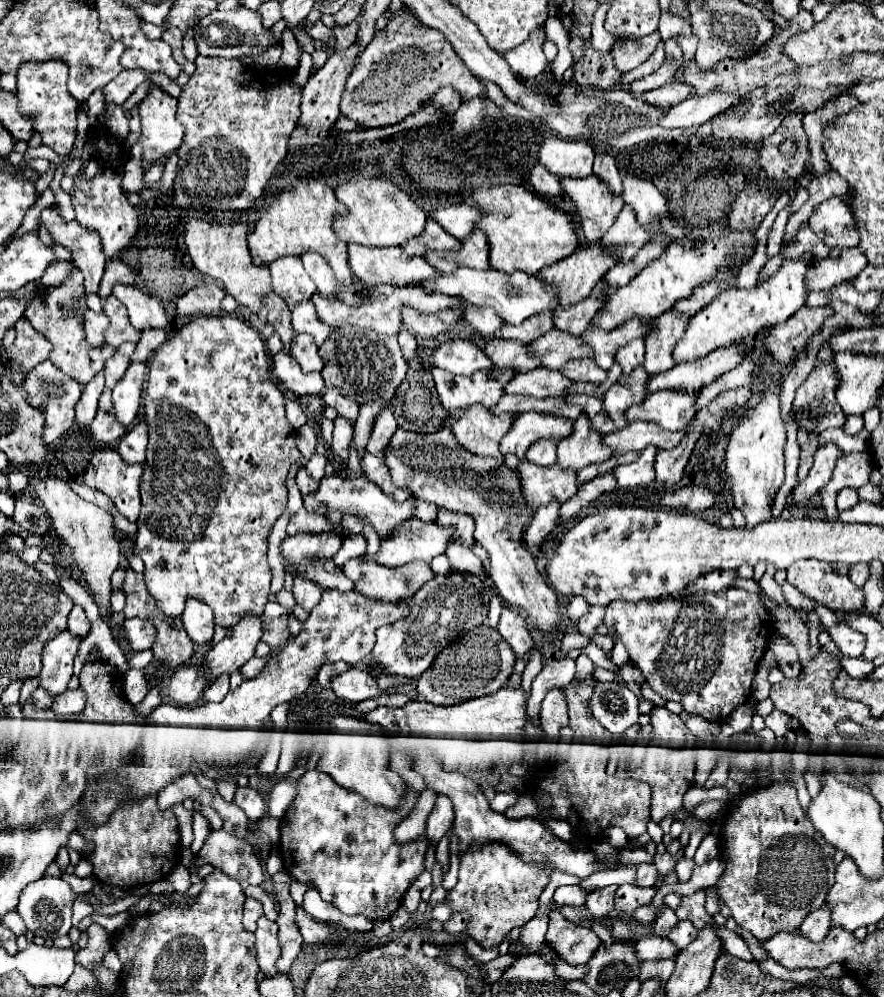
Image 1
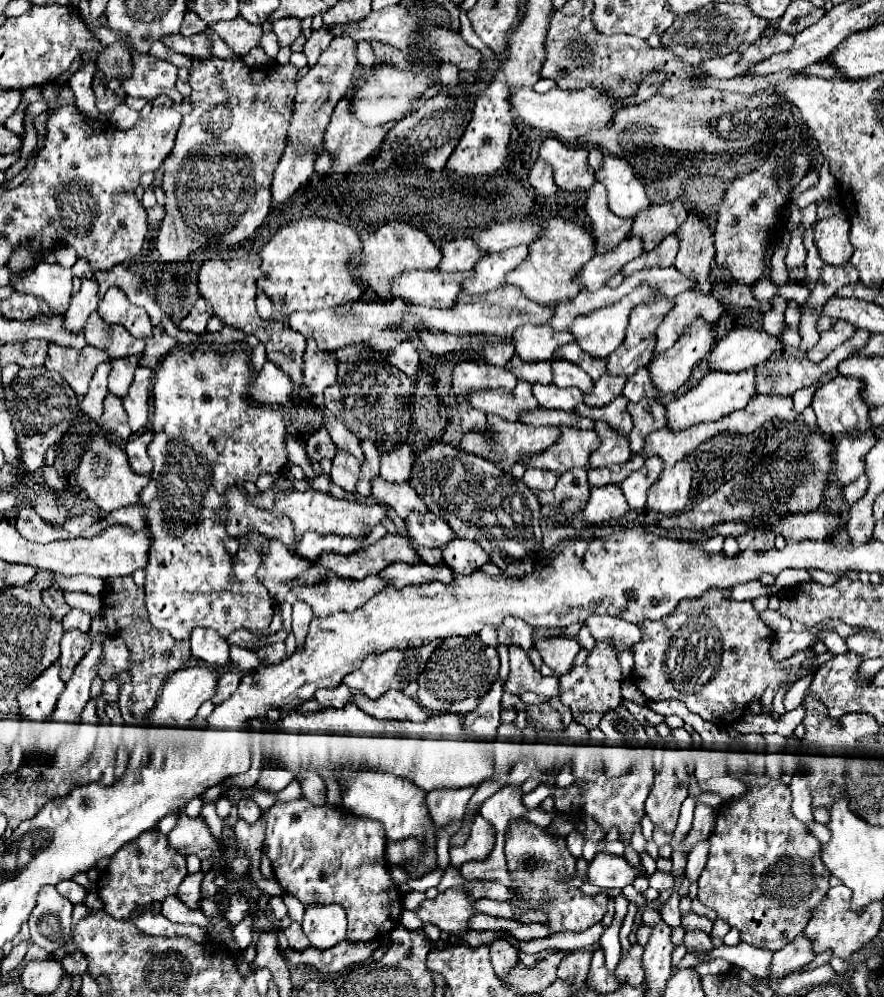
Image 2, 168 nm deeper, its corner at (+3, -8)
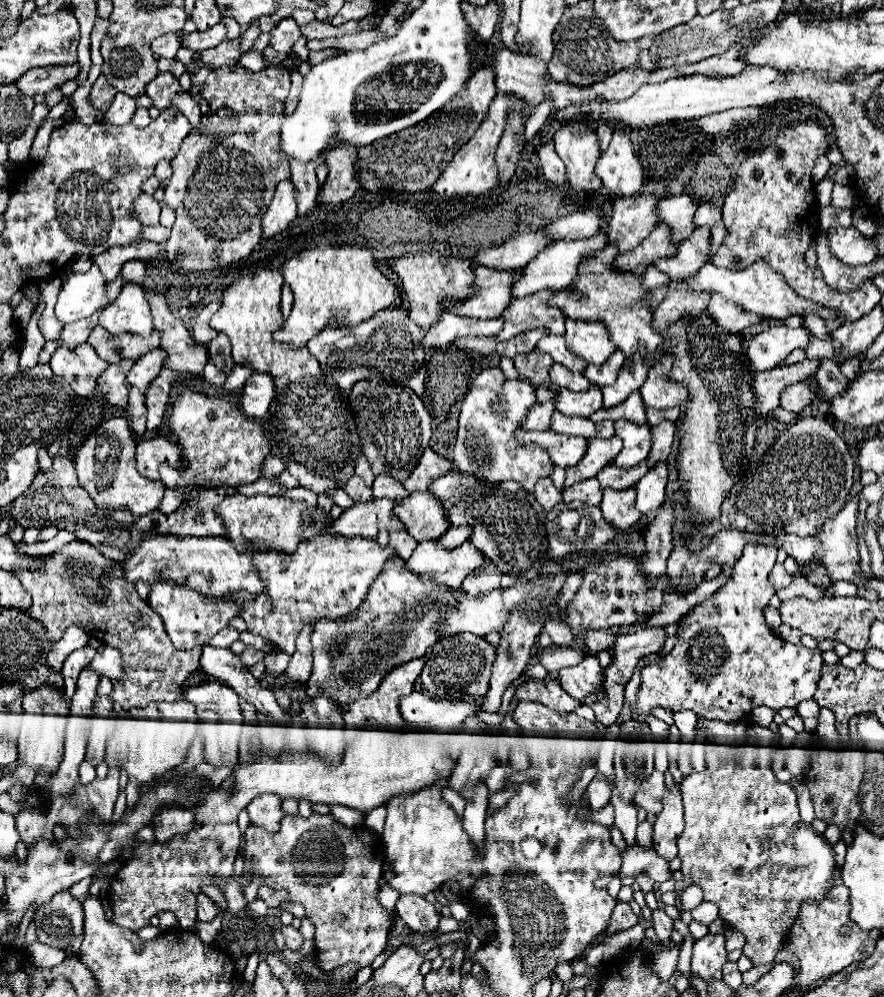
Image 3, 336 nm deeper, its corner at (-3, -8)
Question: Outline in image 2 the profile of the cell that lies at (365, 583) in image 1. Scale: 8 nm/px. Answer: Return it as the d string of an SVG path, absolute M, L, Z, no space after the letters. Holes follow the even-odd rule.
M421 561L417 564L394 563L381 571L387 587L405 587L405 585L423 585L433 581L449 584L453 580L451 571L443 565L430 565Z

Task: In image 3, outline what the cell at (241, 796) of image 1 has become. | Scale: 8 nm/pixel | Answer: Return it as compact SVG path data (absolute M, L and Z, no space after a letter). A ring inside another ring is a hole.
M259 795L257 799L253 799L247 807L247 813L251 817L253 825L265 827L269 833L279 831L279 823L283 819L283 811L281 811L281 799L277 795Z

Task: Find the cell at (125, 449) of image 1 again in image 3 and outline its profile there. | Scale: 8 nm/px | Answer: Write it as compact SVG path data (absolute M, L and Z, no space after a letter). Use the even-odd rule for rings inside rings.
M155 437L137 443L137 469L147 479L159 479L157 467L165 461L175 465L181 459L181 449L165 437Z

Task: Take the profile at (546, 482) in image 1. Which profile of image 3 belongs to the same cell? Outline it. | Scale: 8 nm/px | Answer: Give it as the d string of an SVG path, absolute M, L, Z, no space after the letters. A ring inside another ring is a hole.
M595 477L585 479L581 483L575 483L573 487L563 489L563 501L565 503L583 501L583 503L589 503L589 505L599 505L601 495L603 495L603 489L601 489L601 485L599 485L599 481Z

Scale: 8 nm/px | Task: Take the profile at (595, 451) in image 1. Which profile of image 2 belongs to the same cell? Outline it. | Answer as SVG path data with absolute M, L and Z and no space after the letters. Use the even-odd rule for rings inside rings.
M597 421L595 433L603 439L599 451L591 455L589 467L607 467L615 463L627 463L631 459L631 449L629 449L629 437L617 433L611 429L605 421Z

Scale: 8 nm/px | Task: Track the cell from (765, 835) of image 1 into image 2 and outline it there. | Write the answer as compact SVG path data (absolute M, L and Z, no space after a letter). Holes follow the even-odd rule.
M765 779L763 783L755 783L751 787L747 787L745 795L731 799L727 803L723 803L717 811L717 819L715 819L715 829L713 835L709 837L709 857L707 857L707 865L699 877L699 901L707 907L711 907L723 921L727 921L731 927L739 929L741 933L741 941L749 943L753 947L761 947L761 949L769 949L769 951L779 951L781 947L785 947L787 943L791 943L791 939L795 939L803 927L807 925L807 915L811 915L811 911L817 907L817 903L823 899L823 895L829 891L829 871L821 859L821 843L809 833L807 825L803 825L801 821L795 819L795 815L791 813L791 791L787 785L783 785L777 779Z

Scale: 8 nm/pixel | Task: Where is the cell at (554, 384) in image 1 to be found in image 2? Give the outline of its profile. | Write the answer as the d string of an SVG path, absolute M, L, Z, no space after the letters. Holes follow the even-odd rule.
M553 383L551 385L533 385L533 395L537 397L537 401L543 409L573 411L579 403L583 403L583 393L577 387L559 389Z

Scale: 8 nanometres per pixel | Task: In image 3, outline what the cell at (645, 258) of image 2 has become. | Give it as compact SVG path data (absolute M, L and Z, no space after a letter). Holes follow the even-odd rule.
M697 227L689 239L677 243L677 255L653 263L671 279L685 279L709 261L709 227Z

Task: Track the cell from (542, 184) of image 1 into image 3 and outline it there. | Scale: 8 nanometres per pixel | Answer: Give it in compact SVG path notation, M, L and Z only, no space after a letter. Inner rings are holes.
M547 143L545 147L541 147L539 151L539 161L545 173L545 179L551 181L553 185L563 185L565 183L565 163L561 161L561 157L555 153L553 143Z

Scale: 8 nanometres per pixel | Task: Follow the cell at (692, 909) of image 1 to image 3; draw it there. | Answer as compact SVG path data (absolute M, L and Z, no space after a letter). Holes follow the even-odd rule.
M705 935L703 939L695 941L693 947L693 957L691 957L691 971L703 977L705 981L709 979L721 979L721 969L727 961L727 951L725 951L725 937L723 935Z

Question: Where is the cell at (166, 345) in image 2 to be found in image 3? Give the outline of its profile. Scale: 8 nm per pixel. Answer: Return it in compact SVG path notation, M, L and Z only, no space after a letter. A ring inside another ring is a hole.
M147 293L147 301L153 311L153 327L161 335L161 349L167 351L165 367L193 375L203 373L207 363L207 347L201 347L191 339L183 321L179 323L161 295Z

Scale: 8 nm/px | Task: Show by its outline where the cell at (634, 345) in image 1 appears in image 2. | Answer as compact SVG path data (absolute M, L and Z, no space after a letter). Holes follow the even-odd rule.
M647 369L637 371L635 375L631 375L627 379L625 389L623 389L623 395L627 399L631 399L633 403L639 403L645 397L659 399L659 391L655 391L655 387L651 387L651 377L649 377L649 371Z

